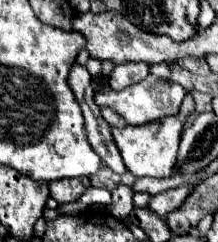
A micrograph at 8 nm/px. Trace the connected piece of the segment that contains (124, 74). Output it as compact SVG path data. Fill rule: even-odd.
M123 63L123 65L117 65L113 71L111 71L111 77L109 77L109 85L119 91L127 85L133 85L133 83L139 83L141 79L145 79L149 75L149 63Z

